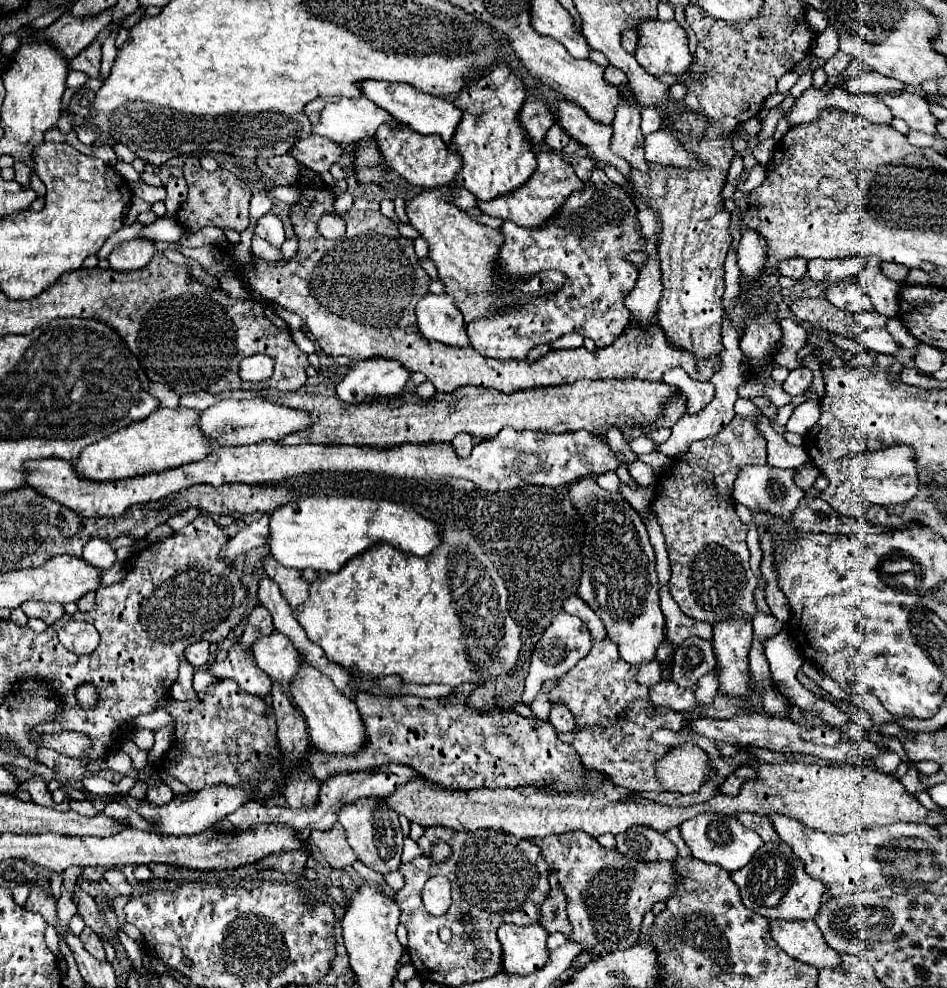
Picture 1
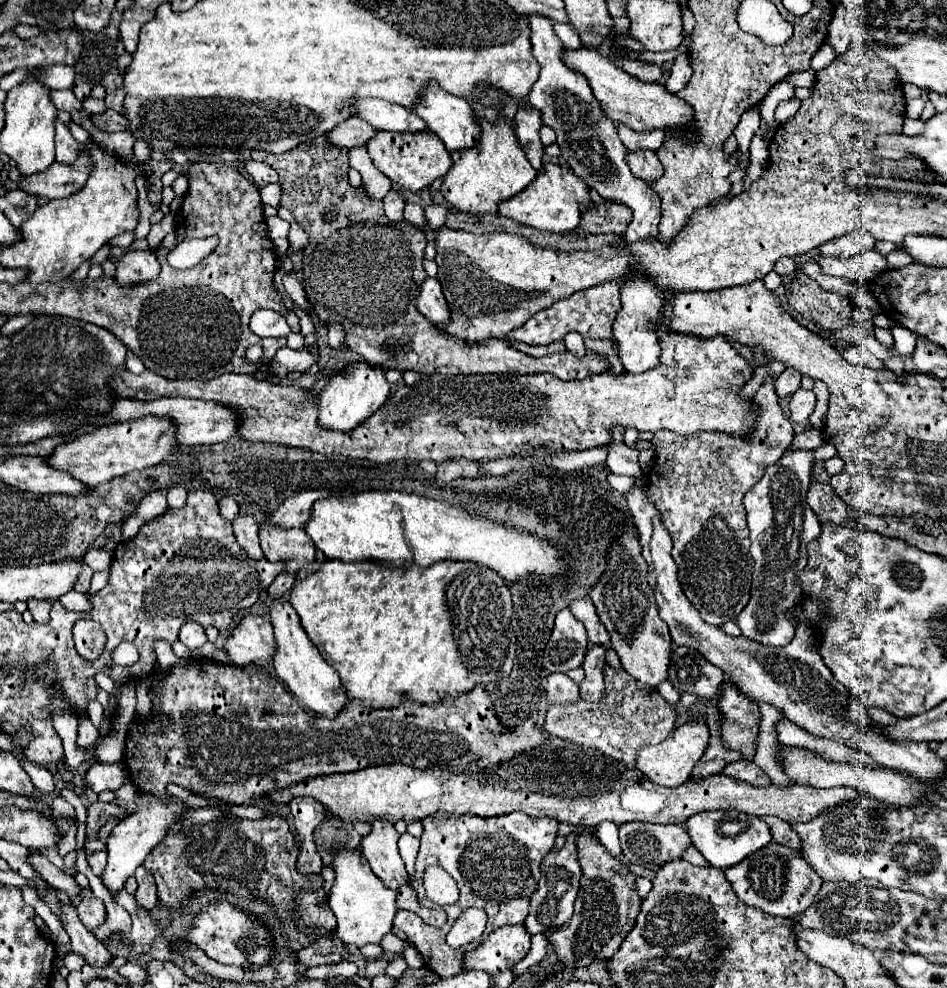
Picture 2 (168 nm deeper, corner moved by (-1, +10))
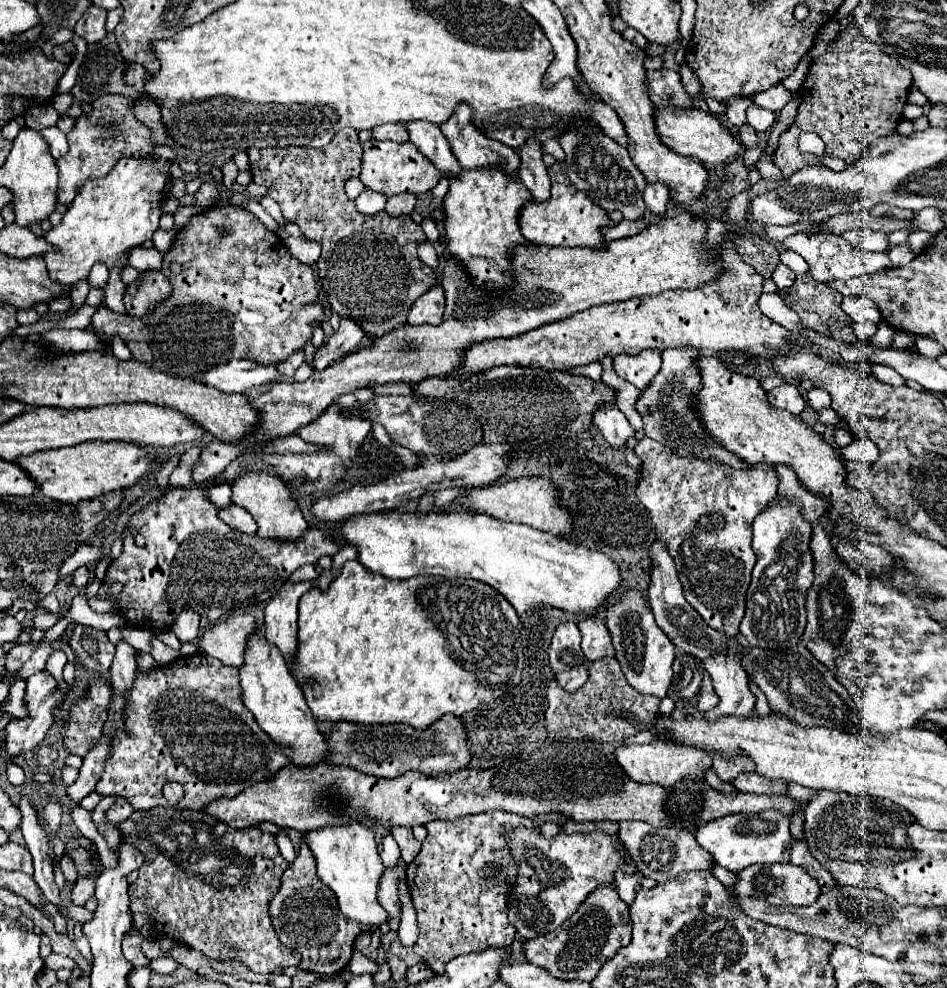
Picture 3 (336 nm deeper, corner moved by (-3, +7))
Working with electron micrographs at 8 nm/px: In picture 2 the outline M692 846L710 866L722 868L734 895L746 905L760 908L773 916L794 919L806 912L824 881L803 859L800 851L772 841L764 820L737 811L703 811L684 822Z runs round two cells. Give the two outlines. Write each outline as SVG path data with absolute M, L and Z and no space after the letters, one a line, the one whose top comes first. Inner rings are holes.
M703 811L693 814L684 822L686 830L691 838L692 846L699 850L710 866L726 870L741 860L748 858L752 852L760 851L760 848L768 847L772 843L772 833L764 820L737 811Z
M774 841L768 844L768 847L752 852L752 855L741 860L740 864L727 868L724 872L734 895L737 895L742 903L760 908L770 915L788 919L794 919L806 912L824 883L813 867L803 859L800 851L794 851L793 848Z

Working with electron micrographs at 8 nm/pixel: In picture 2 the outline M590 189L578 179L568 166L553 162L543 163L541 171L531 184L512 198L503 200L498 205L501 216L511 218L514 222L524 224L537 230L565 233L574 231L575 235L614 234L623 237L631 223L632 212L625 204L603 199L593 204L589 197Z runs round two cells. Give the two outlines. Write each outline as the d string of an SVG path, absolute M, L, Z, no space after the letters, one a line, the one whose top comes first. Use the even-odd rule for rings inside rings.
M553 162L543 163L541 171L537 171L536 178L527 188L516 196L499 203L497 214L541 231L571 232L576 230L577 225L580 224L581 206L592 203L589 190L586 184L582 183L582 179L578 179L578 176L574 175L568 166Z
M603 199L599 204L581 206L580 224L575 235L614 234L623 237L631 223L632 212L625 204Z

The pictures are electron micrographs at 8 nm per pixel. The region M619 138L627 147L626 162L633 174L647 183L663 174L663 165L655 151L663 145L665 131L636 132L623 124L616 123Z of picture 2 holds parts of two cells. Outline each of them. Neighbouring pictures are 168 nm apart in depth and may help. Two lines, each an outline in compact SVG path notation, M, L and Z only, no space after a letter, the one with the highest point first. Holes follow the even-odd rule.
M616 123L616 125L619 138L624 147L627 147L627 151L638 151L638 149L657 151L663 145L664 130L636 132L623 124Z
M649 149L627 151L626 162L635 176L646 180L647 183L661 177L664 171L655 151Z

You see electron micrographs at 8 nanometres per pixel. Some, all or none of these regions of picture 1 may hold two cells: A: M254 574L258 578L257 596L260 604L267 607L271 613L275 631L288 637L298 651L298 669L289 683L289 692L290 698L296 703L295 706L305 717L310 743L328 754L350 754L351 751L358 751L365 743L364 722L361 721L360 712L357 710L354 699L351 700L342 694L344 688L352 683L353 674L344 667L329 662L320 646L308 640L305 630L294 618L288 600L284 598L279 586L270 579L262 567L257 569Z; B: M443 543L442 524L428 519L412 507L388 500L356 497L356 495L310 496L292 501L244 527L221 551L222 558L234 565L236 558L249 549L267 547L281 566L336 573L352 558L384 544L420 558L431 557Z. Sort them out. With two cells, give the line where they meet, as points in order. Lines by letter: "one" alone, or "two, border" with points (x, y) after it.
A: two, border (298, 652), (301, 651), (341, 691)
B: two, border (269, 513), (269, 533), (265, 545)

